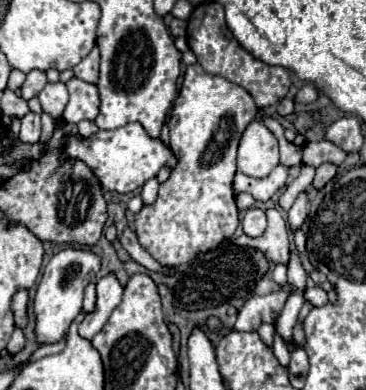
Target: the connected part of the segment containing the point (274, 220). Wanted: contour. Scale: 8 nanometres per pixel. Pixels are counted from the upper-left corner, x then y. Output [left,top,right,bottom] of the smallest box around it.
[222,207,289,263]

